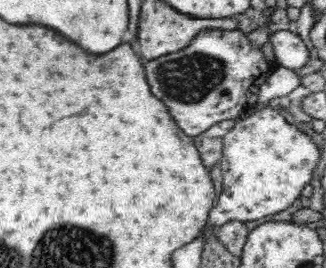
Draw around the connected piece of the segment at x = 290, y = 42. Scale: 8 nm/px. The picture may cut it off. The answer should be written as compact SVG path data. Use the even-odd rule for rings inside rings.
M290 29L272 31L268 41L272 45L279 66L293 70L302 67L308 61L309 51L305 43Z

